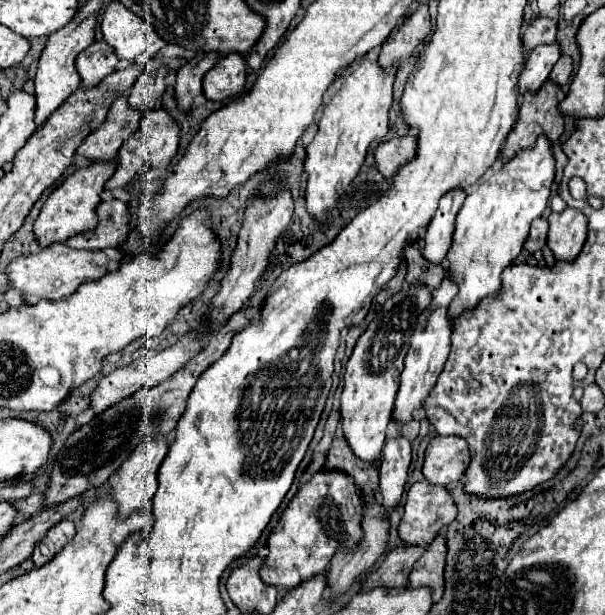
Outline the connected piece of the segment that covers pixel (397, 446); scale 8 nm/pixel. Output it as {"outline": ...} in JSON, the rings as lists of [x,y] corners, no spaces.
{"outline":[[[400,434],[396,438],[386,440],[384,456],[380,464],[380,486],[382,486],[382,498],[386,510],[400,502],[408,478],[410,460],[412,460],[412,446],[408,438]]]}

